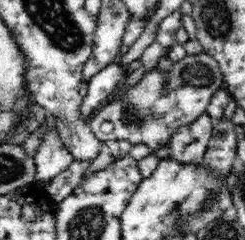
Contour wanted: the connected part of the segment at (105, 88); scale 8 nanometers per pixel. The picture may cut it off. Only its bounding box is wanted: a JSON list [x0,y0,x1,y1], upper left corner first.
[80,62,128,120]

